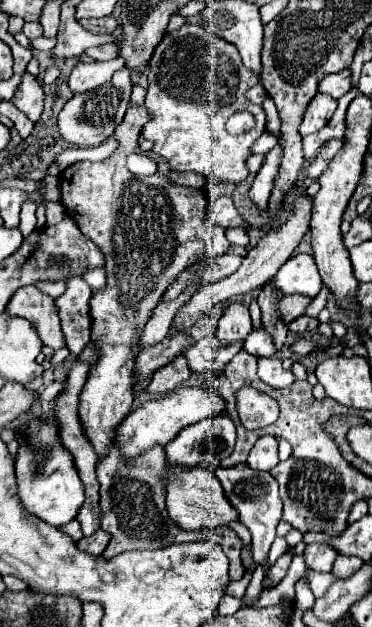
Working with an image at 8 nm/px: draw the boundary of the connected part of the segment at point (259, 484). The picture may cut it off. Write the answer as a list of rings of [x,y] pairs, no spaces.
[[[239,463],[229,469],[219,467],[219,469],[215,469],[215,477],[221,481],[229,503],[239,511],[239,521],[251,531],[251,535],[253,535],[253,561],[257,567],[263,567],[263,571],[267,575],[271,569],[267,553],[269,553],[269,547],[275,539],[275,527],[281,521],[281,497],[279,497],[277,481],[269,473],[249,469],[245,463]]]

